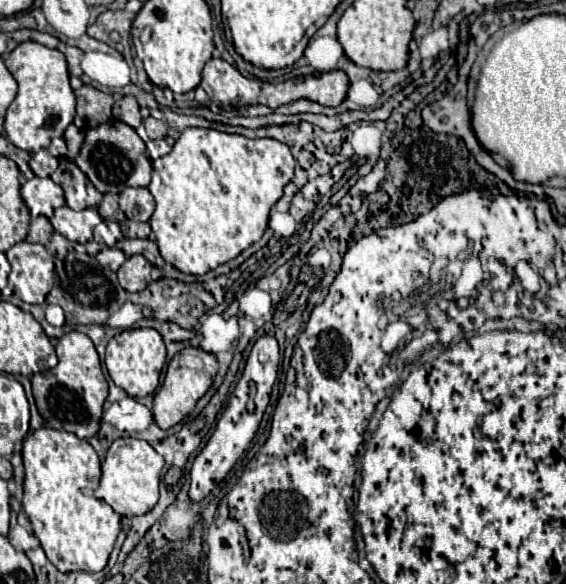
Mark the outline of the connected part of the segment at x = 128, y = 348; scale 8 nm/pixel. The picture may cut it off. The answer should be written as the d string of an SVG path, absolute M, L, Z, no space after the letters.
M152 328L124 330L122 334L116 334L106 346L106 368L110 378L118 388L122 388L128 396L134 396L134 398L148 396L158 388L164 362L166 362L164 340Z

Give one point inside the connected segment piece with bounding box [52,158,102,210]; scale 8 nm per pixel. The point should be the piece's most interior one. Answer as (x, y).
(79, 195)

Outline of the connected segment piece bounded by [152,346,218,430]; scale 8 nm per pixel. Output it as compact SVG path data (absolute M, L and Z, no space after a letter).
M192 346L184 348L180 354L176 354L168 364L164 384L160 386L160 390L154 396L152 414L154 414L156 426L162 430L168 430L174 424L178 424L180 420L184 420L194 410L196 402L206 394L216 372L218 372L218 362L216 362L214 354L208 354L208 352L204 352L200 348L192 348Z

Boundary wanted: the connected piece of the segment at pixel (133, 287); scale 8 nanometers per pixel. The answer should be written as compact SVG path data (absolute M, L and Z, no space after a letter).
M134 254L118 270L120 286L128 292L140 292L150 284L150 272L152 264L142 254Z

